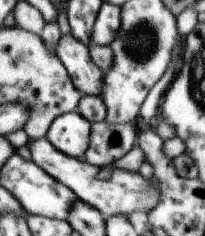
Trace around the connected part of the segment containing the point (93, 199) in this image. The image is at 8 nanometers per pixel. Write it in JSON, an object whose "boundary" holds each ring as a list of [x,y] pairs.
{"boundary":[[[44,137],[41,139],[29,138],[25,146],[30,151],[32,162],[41,166],[56,181],[66,185],[68,189],[72,189],[81,201],[96,207],[105,220],[116,215],[128,215],[130,217],[132,213],[148,215],[158,207],[158,203],[162,199],[160,181],[158,181],[156,175],[146,179],[144,175],[138,172],[125,171],[114,166],[98,168],[84,159],[76,159],[61,153]]]}

